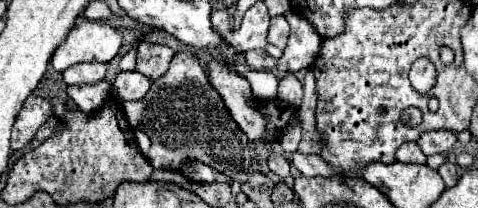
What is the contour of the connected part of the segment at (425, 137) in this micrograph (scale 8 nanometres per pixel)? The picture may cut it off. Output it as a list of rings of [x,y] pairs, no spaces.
[[[431,130],[431,132],[421,134],[421,138],[417,142],[419,142],[421,150],[427,156],[431,156],[431,154],[451,150],[451,146],[457,142],[457,134],[451,130]]]

